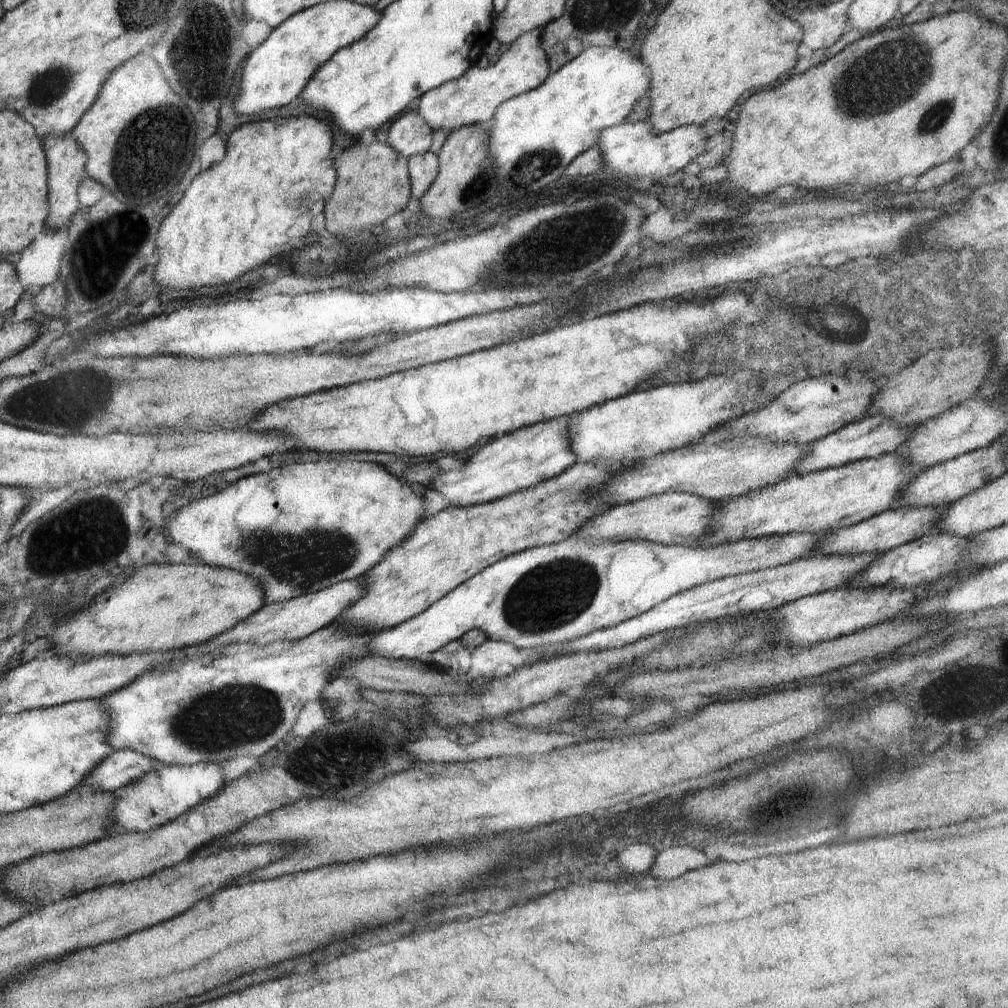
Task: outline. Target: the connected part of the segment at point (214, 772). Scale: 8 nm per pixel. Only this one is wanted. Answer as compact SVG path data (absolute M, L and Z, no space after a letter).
M159 762L146 776L114 792L115 810L109 834L155 829L196 807L199 802L213 797L224 787L221 766L220 763L167 765Z

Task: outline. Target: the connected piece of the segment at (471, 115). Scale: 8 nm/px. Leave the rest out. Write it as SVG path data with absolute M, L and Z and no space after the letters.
M535 28L530 32L524 33L510 43L510 48L501 55L495 64L490 64L487 68L480 68L474 63L470 65L470 68L460 78L445 82L438 88L429 90L420 98L420 105L417 111L432 127L433 131L437 128L446 128L446 130L452 132L455 128L460 128L460 126L478 124L482 128L490 130L493 127L494 113L498 106L519 94L534 90L550 76L549 58L541 43L542 33L543 30L541 28Z

